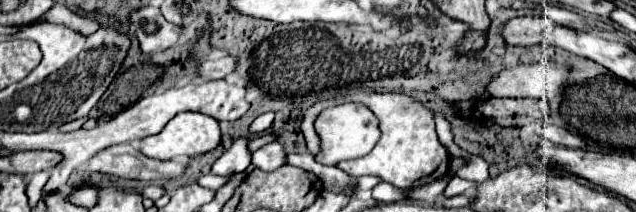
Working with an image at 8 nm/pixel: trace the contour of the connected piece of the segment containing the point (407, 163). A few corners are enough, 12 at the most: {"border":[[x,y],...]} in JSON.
{"border":[[356,92],[382,130],[368,156],[344,160],[400,190],[448,172],[432,110],[404,92]]}

